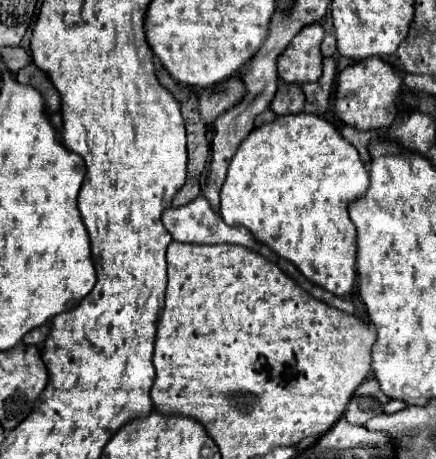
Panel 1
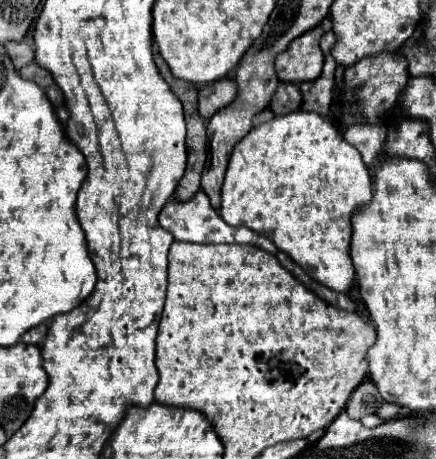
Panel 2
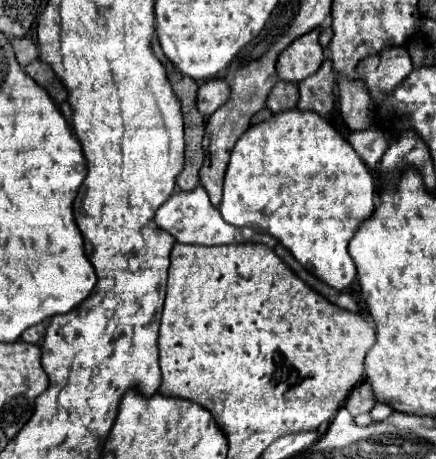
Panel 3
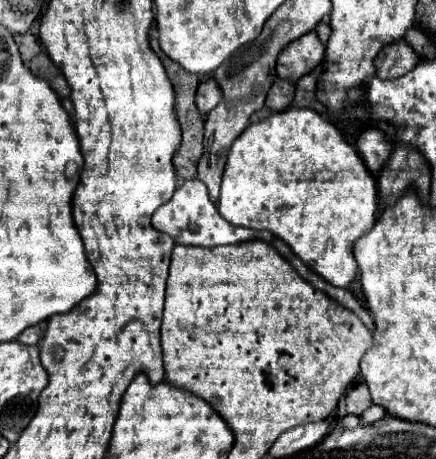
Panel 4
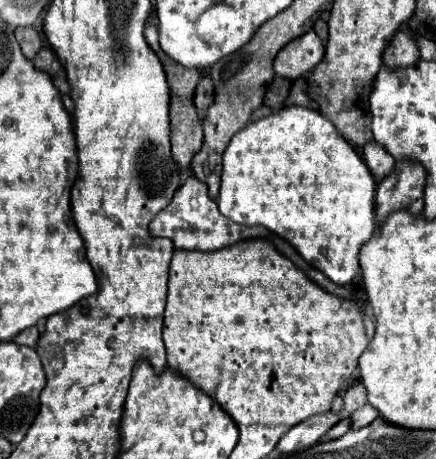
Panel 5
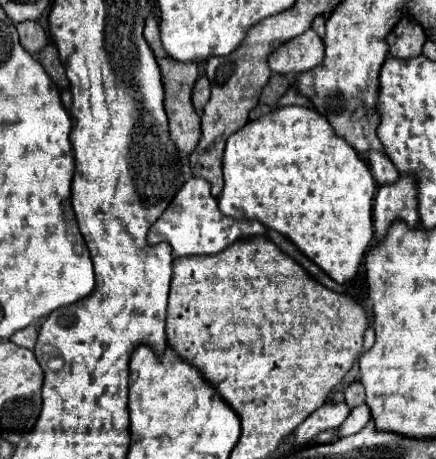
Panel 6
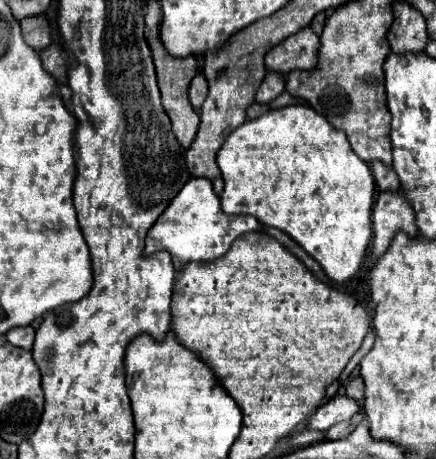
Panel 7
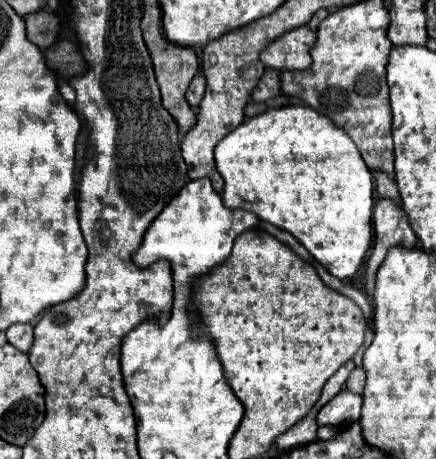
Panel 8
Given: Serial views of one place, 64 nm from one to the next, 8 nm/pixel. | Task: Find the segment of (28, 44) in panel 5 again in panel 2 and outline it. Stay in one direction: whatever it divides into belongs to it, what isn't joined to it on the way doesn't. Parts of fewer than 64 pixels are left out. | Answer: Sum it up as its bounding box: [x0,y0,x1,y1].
[4,42,34,70]

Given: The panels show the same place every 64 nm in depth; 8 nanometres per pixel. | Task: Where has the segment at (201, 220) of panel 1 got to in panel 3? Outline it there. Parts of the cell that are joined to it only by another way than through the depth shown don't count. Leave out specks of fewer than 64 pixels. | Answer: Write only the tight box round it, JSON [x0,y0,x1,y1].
[154,186,276,248]

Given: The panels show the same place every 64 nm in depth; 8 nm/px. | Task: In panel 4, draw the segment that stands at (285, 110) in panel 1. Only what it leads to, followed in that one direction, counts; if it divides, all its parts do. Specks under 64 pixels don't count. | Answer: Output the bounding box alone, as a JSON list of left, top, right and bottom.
[266,80,294,112]

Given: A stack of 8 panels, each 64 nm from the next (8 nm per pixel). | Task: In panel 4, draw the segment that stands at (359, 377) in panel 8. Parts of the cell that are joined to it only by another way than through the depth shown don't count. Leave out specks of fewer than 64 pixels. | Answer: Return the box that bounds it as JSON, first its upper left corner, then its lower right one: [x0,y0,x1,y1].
[346,382,372,414]

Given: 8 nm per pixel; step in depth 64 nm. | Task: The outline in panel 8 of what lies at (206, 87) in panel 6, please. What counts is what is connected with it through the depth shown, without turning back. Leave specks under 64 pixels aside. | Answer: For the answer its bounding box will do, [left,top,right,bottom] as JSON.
[186,72,206,108]

